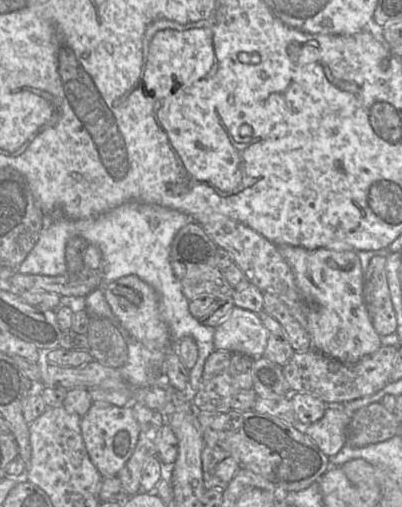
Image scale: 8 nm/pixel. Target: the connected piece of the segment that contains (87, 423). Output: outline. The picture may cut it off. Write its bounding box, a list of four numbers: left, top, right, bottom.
[81,402,139,476]

